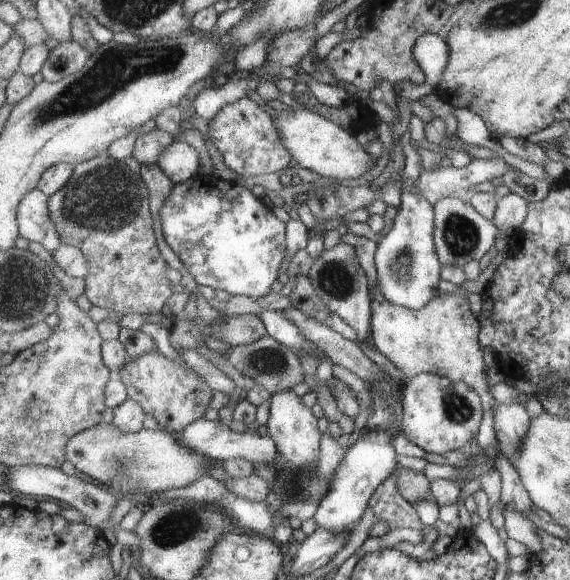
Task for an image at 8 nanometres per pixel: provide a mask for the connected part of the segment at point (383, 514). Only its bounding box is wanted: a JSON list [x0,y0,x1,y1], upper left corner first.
[369,469,423,531]

